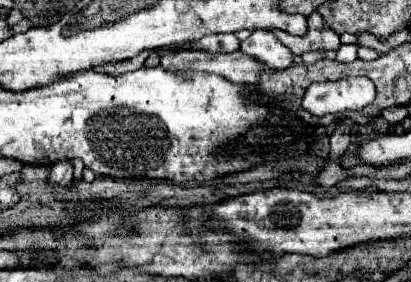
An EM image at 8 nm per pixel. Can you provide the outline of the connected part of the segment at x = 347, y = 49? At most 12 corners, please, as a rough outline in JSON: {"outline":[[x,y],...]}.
{"outline":[[342,44],[338,48],[338,62],[352,62],[358,58],[356,44]]}

